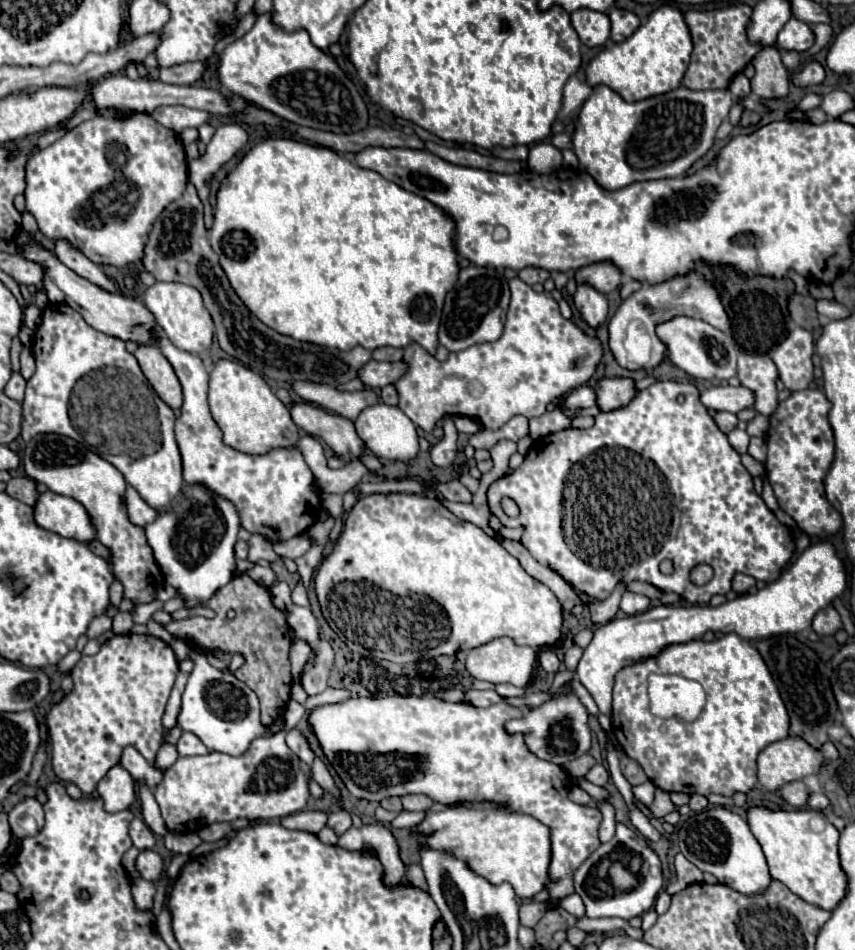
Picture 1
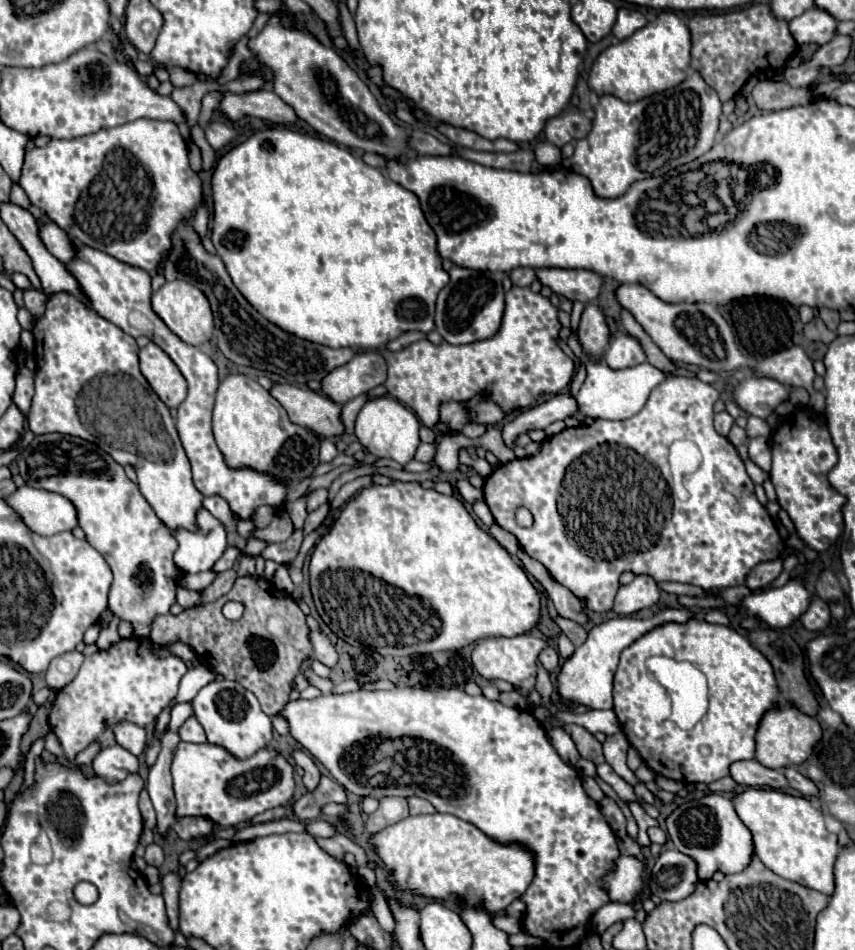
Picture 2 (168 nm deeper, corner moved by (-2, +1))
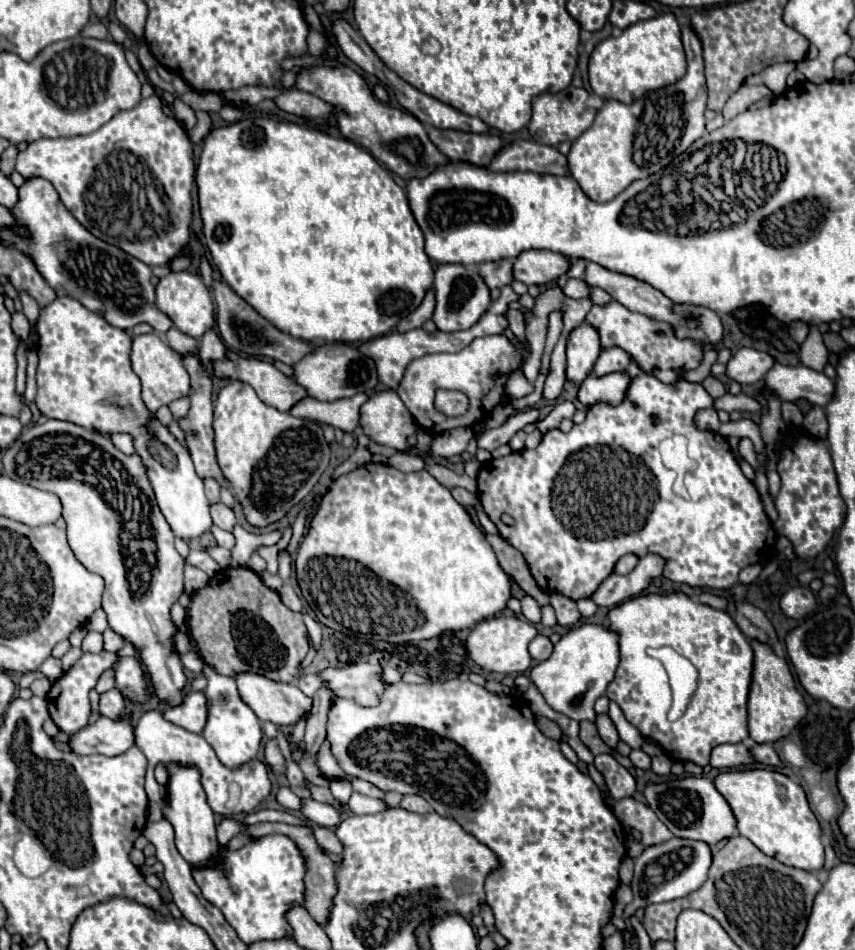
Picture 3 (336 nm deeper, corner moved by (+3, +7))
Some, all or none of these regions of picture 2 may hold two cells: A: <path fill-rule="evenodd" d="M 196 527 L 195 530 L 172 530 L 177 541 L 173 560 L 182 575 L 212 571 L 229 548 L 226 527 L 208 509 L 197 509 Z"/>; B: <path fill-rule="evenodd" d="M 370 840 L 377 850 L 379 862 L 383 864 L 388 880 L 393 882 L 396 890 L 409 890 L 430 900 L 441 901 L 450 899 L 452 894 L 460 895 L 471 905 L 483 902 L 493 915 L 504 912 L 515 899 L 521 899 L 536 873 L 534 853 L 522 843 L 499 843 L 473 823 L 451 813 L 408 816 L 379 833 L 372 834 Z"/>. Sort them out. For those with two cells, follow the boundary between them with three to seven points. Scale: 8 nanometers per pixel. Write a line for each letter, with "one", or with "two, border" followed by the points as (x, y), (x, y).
A: one
B: one

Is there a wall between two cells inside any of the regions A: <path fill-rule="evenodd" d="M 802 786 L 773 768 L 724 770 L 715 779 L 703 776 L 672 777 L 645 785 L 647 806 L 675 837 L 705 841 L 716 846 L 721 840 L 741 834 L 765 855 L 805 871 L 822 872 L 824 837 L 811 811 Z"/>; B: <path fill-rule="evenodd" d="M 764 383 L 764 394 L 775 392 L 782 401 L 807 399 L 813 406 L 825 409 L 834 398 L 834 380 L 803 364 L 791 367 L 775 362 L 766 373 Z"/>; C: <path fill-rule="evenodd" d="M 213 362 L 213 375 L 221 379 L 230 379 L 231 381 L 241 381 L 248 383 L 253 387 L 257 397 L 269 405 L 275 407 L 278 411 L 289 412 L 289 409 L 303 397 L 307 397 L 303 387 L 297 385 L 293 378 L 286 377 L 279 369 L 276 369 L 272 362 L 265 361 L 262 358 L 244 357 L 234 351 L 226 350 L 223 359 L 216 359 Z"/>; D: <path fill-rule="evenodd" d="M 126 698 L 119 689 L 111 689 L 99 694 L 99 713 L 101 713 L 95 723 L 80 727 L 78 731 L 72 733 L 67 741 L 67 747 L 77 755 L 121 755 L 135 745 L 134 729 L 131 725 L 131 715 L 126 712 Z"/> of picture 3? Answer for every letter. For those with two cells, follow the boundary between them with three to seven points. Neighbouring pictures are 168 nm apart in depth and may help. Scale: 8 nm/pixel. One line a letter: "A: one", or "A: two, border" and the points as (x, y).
A: two, border (712, 780), (716, 790), (724, 798), (734, 816), (737, 832)
B: one
C: one
D: two, border (125, 712), (114, 718), (110, 718), (105, 714), (100, 715)

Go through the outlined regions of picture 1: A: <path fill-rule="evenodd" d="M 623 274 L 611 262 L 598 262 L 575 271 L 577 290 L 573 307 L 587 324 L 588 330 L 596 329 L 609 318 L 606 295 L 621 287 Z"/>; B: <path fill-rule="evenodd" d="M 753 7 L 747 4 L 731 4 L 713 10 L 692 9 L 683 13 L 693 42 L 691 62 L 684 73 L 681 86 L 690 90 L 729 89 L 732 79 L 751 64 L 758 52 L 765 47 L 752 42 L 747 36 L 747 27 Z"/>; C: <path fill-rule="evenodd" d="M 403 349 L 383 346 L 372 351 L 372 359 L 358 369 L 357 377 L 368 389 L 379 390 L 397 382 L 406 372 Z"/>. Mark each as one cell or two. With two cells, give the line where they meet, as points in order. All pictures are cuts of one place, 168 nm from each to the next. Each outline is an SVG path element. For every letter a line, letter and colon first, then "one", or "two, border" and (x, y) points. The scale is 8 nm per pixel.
A: two, border (578, 285), (585, 283), (605, 295)
B: one
C: two, border (372, 359), (379, 361), (401, 361)

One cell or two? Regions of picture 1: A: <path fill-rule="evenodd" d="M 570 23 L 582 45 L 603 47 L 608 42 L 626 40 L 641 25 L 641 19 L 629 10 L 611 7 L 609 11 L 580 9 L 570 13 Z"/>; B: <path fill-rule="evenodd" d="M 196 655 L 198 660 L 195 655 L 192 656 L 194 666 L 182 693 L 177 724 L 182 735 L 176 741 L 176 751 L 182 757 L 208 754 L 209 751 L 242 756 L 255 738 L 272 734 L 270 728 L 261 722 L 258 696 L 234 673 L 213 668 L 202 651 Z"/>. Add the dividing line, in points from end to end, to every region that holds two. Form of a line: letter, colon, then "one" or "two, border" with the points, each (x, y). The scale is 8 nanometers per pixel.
A: two, border (607, 11), (607, 16), (610, 20), (610, 41)
B: two, border (182, 731), (192, 732), (209, 750)

